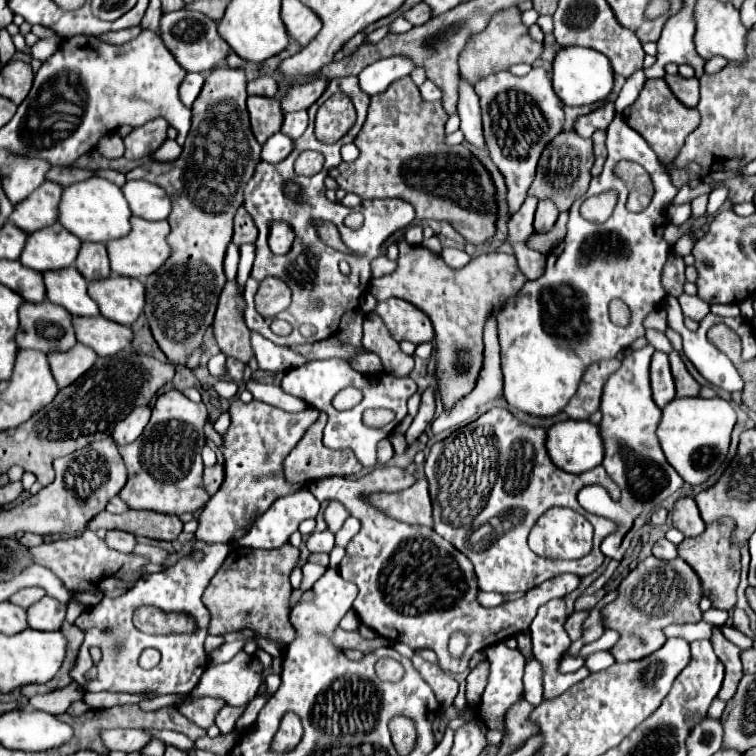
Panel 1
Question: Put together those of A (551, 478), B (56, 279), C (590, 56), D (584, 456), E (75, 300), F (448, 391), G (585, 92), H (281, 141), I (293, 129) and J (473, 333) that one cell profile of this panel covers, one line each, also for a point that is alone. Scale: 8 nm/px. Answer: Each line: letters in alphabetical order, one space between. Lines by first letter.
A
B E
C G
D
F J
H
I

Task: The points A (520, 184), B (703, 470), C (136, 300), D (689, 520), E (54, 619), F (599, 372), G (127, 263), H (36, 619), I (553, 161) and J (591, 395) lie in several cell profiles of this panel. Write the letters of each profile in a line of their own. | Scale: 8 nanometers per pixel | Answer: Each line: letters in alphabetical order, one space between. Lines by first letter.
A
B
C
D
E H
F J
G
I

